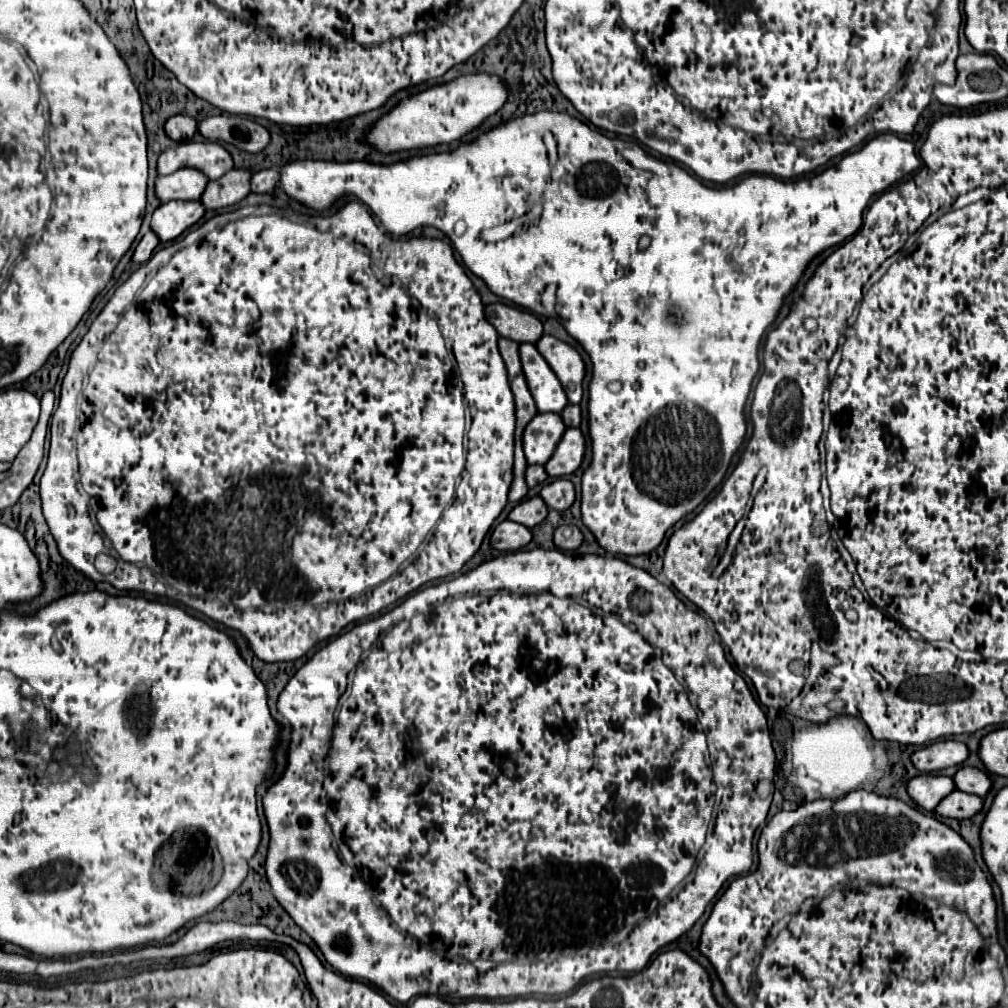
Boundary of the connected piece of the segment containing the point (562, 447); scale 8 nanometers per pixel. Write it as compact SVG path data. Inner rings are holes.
M569 427L561 439L561 443L557 445L557 451L553 453L553 457L549 459L549 463L545 463L545 471L551 477L565 477L571 475L573 471L579 469L579 465L583 463L585 457L585 435L581 429L577 427Z

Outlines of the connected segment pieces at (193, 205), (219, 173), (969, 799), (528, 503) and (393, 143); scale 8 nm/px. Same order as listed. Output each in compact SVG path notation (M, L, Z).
M167 201L153 213L151 229L157 231L161 241L171 241L195 225L203 215L205 205L201 201Z
M183 141L177 147L169 147L159 155L157 173L169 175L181 167L195 167L207 173L209 179L219 179L233 169L233 157L219 143Z
M953 791L941 801L941 807L937 807L939 817L955 817L955 819L971 819L983 809L983 797L963 791Z
M531 497L531 499L525 499L521 501L511 513L509 513L509 519L515 521L515 523L521 523L529 529L533 529L535 525L539 525L545 517L547 517L549 509L545 505L545 501L541 497Z
M461 75L451 83L437 85L403 99L373 125L373 129L367 133L367 141L381 153L435 147L441 143L457 141L465 133L473 131L483 119L499 111L507 101L507 93L507 85L495 75Z

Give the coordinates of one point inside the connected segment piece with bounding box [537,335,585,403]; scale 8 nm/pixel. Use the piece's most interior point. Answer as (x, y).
(564, 359)

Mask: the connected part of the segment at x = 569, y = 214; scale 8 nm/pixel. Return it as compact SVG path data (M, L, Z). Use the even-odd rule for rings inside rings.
M539 111L533 115L507 119L505 123L493 127L491 131L481 133L475 141L461 143L455 151L415 155L409 159L395 161L391 165L369 163L369 161L349 161L349 163L293 161L279 169L281 171L279 187L283 187L289 197L293 197L313 209L327 209L341 195L351 193L359 201L363 201L375 213L375 217L381 221L381 225L395 237L407 235L419 227L437 227L453 241L453 247L461 255L465 267L471 273L475 273L477 277L481 277L495 295L499 295L527 311L533 311L537 315L547 313L547 309L541 303L543 291L551 283L557 285L557 303L555 303L557 317L563 323L563 327L567 329L567 333L583 345L583 349L589 353L589 357L593 361L593 379L589 383L589 435L591 435L591 447L593 447L593 461L591 461L591 467L583 473L583 483L581 483L583 523L593 531L593 535L597 537L599 545L605 551L623 553L623 555L641 555L641 553L653 551L663 541L665 531L671 525L675 525L681 517L691 513L697 505L701 505L709 497L709 493L723 481L727 467L731 463L731 457L741 447L745 431L747 431L743 407L745 407L747 395L751 391L751 381L759 371L759 359L757 359L759 341L761 341L765 329L775 321L775 317L783 305L783 299L793 291L793 287L799 281L799 277L803 275L807 263L817 253L821 253L829 247L835 247L835 245L843 243L847 237L851 237L853 233L857 233L857 229L863 223L863 211L869 205L871 197L885 191L901 177L919 169L921 161L915 155L913 143L899 139L893 133L881 133L881 135L873 137L871 141L867 141L859 151L845 155L837 165L827 167L825 171L821 171L813 177L783 181L783 179L773 179L773 177L765 177L765 175L747 175L741 179L741 183L735 183L733 187L707 187L685 169L681 169L679 165L673 167L673 163L669 163L669 167L661 175L645 171L645 169L637 169L631 163L627 163L625 157L621 155L621 151L625 147L629 147L627 141L617 139L617 137L607 137L567 113ZM545 131L551 131L559 145L559 161L553 167L553 171L549 167L547 149L543 143ZM547 175L551 175L549 181L545 181ZM533 209L539 209L541 215L535 221L523 223L523 227L519 227L509 239L503 239L499 243L485 243L479 239L483 229L491 229L495 225L519 219L519 217L531 213ZM459 219L467 223L467 231L461 237L457 237L453 233L453 223L457 223ZM641 237L651 239L649 247L639 249Z

